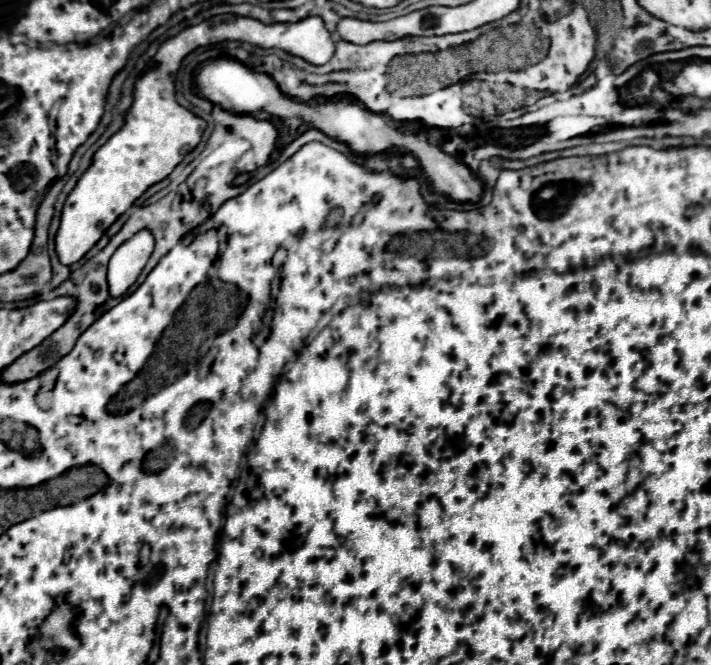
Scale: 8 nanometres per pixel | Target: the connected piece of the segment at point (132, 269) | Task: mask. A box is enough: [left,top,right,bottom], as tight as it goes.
[108,230,154,296]

